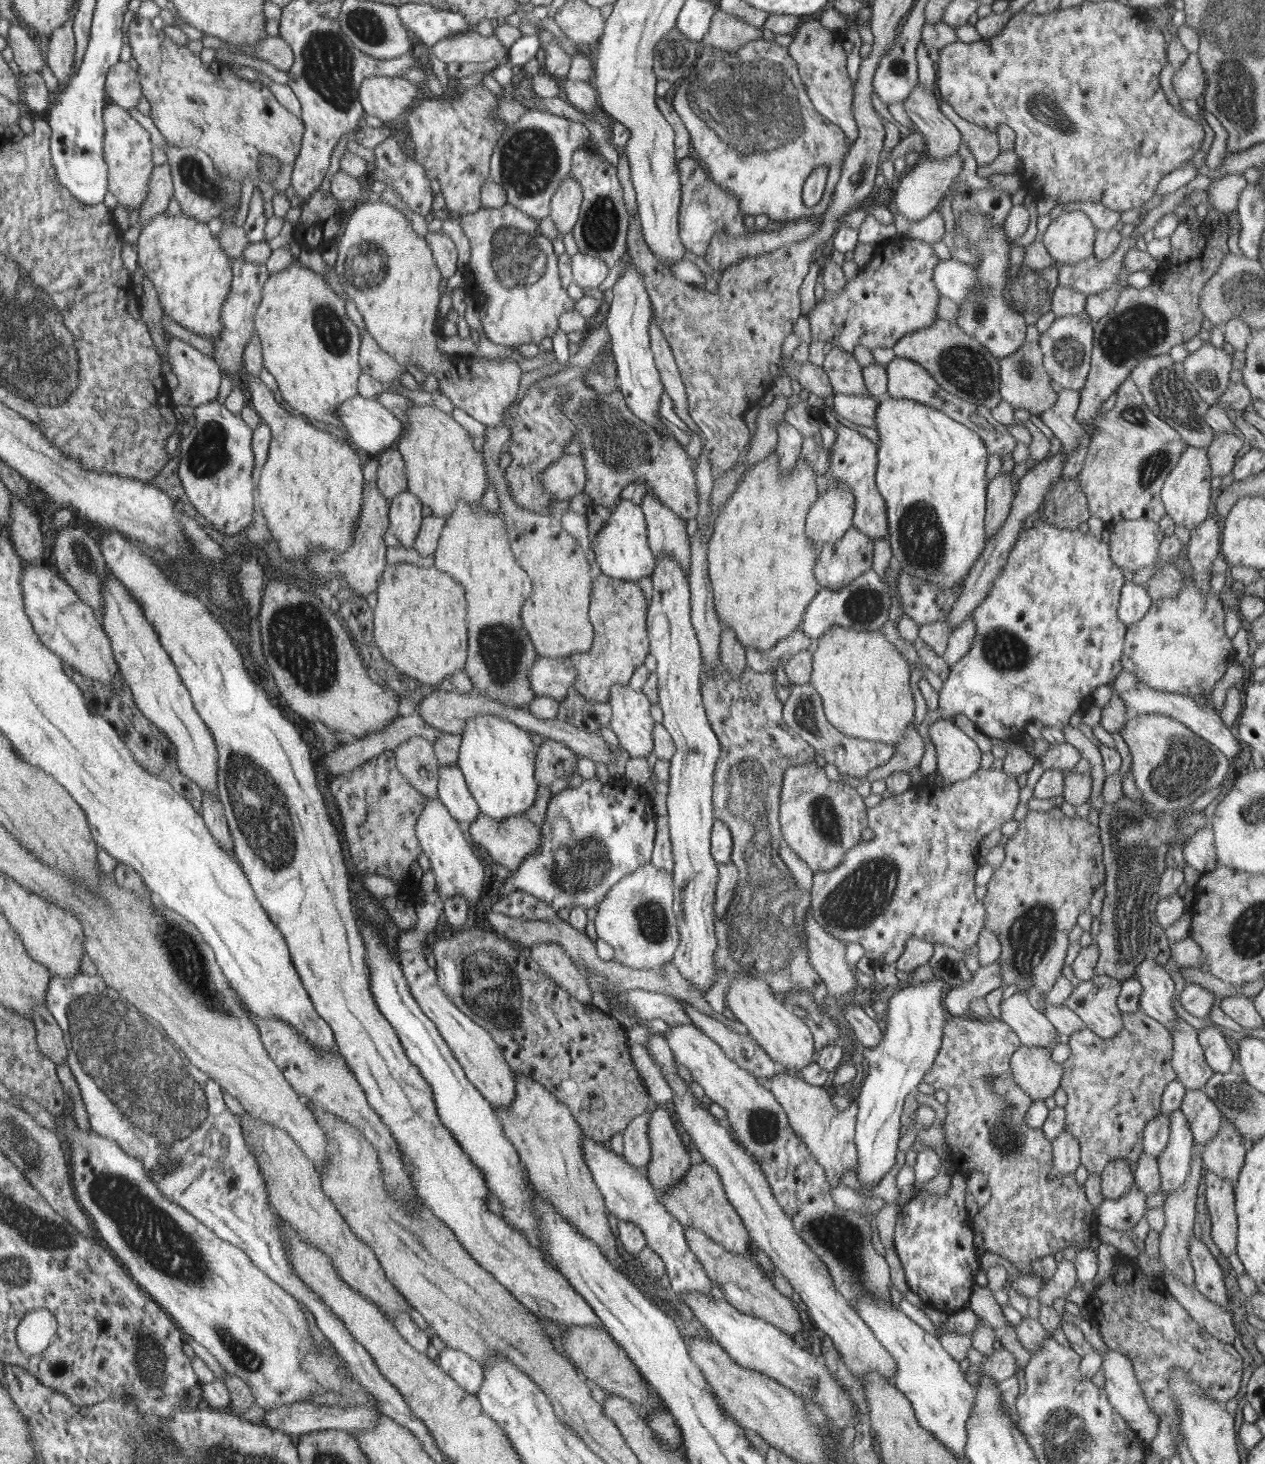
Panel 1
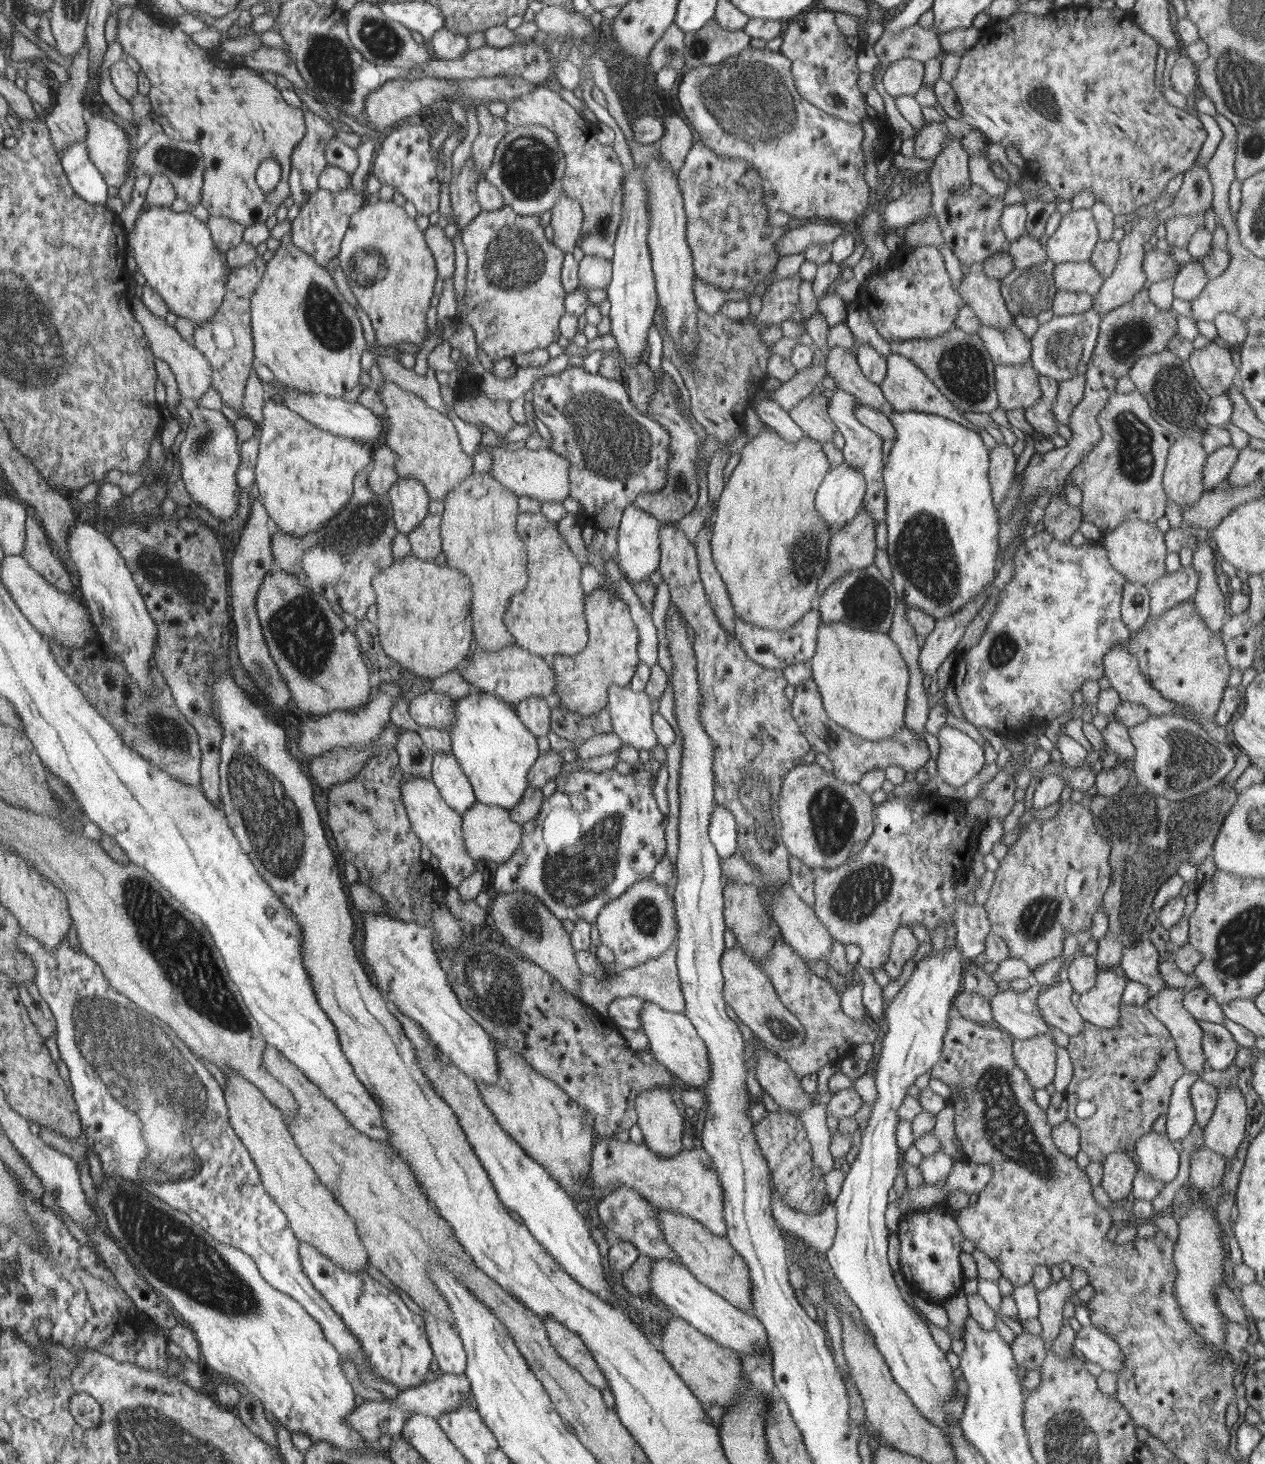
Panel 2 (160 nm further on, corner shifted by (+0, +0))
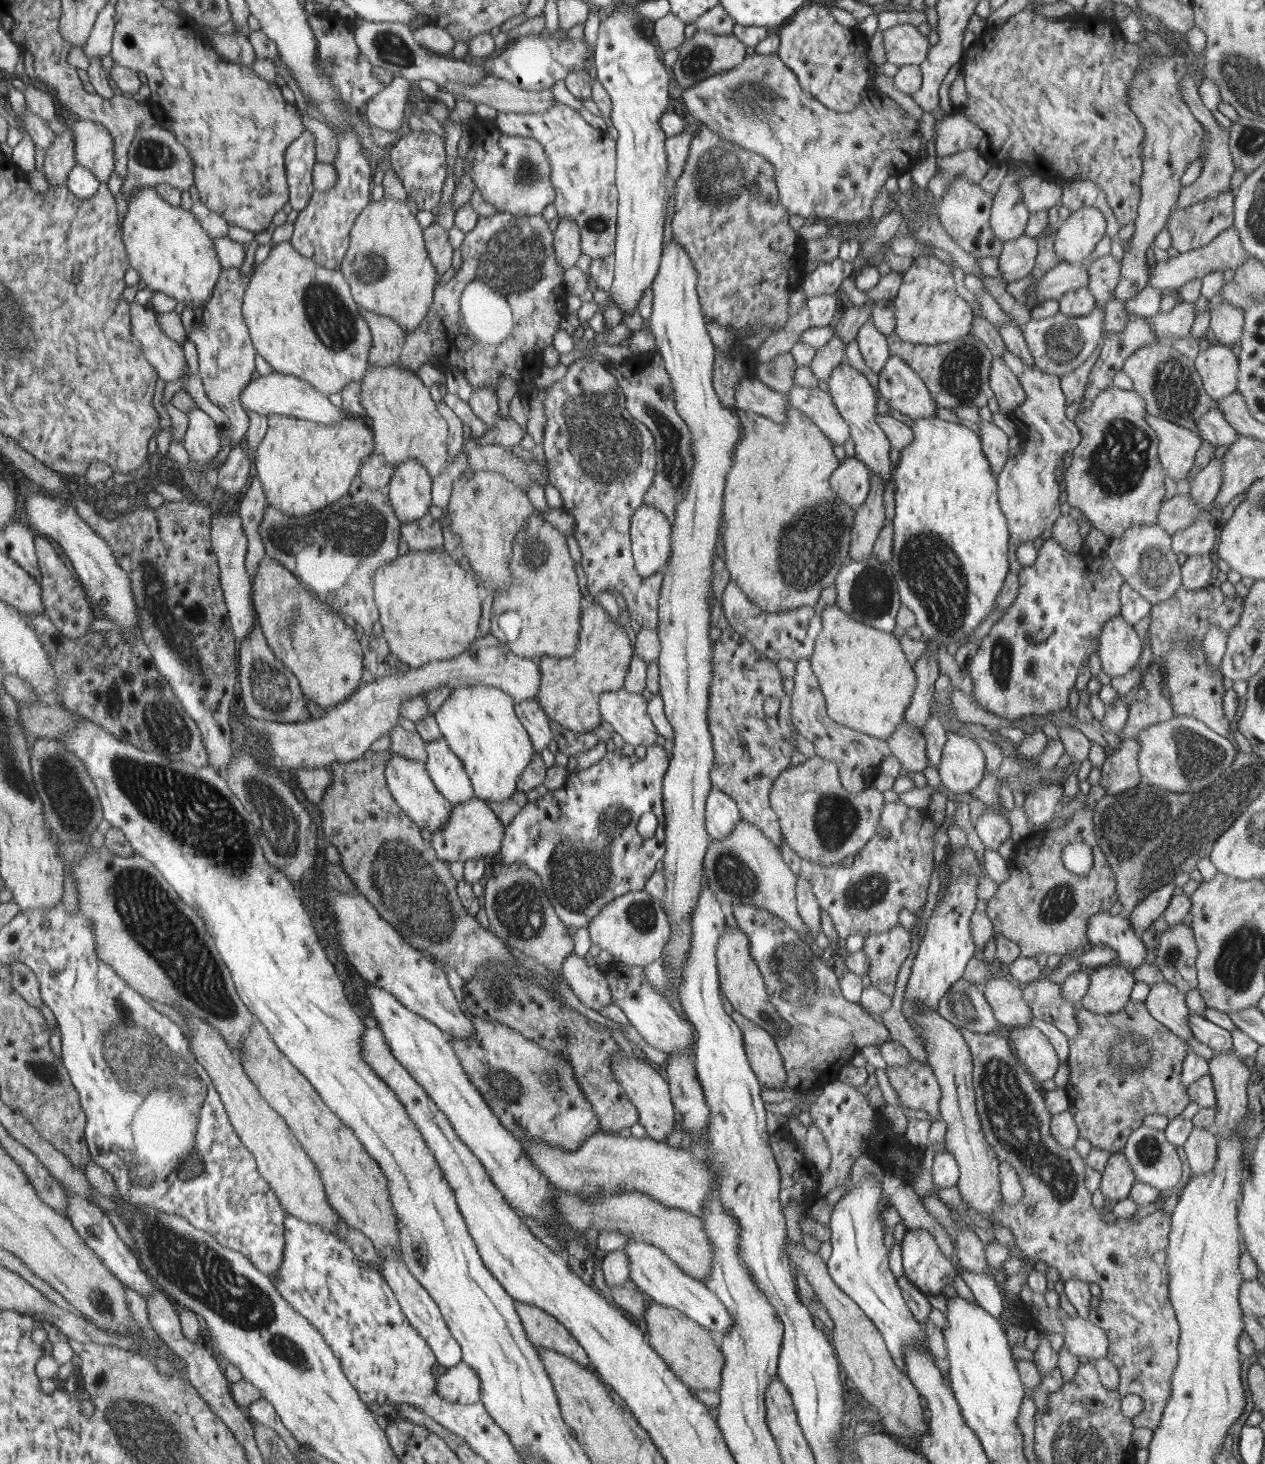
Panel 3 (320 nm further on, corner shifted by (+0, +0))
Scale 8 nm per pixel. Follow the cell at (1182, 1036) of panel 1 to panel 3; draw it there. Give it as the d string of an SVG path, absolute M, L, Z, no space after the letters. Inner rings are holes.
M1164 981L1150 986L1143 1004L1157 1022L1186 1042L1189 1037L1193 1036L1186 1023L1186 1016L1189 1013L1184 1000L1182 993Z

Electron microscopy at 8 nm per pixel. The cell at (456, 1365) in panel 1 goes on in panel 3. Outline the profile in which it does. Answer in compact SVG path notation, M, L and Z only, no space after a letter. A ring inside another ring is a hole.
M391 1252L385 1260L381 1260L380 1273L395 1294L400 1308L403 1310L405 1317L408 1318L409 1325L413 1326L417 1334L424 1337L424 1340L431 1346L438 1364L448 1369L459 1363L463 1359L463 1351L459 1342L449 1333L448 1326L445 1325L444 1318L441 1317L439 1306L428 1295L428 1291L416 1280L416 1277L408 1271L403 1258L399 1258Z

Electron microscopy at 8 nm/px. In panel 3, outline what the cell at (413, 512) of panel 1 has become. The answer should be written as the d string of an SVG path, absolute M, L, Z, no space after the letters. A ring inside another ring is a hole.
M407 459L395 465L395 474L385 489L396 519L411 522L427 513L429 508L429 472L417 459Z

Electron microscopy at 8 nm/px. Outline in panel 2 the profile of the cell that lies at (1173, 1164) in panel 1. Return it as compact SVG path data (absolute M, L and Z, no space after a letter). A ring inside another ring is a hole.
M1184 1072L1170 1089L1168 1109L1165 1114L1165 1135L1169 1140L1178 1141L1185 1138L1195 1123L1194 1108L1190 1101L1189 1087L1199 1078L1195 1073Z

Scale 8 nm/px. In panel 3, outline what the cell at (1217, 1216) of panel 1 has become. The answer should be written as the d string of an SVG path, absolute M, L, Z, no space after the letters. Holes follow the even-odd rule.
M1197 1125L1190 1128L1182 1147L1192 1175L1200 1175L1213 1168L1217 1154L1217 1143L1218 1140L1209 1129Z

